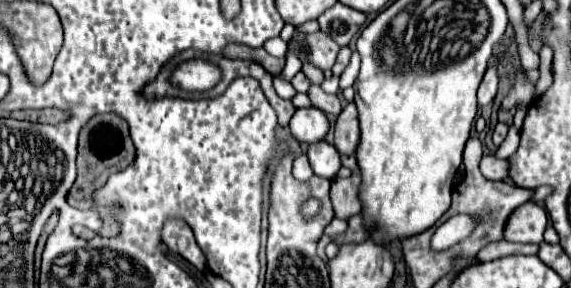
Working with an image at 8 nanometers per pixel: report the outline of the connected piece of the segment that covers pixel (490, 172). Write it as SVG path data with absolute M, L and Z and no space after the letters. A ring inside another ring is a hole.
M486 155L482 161L480 161L480 171L486 179L492 179L492 181L502 181L504 177L508 177L508 161L506 159L496 159L494 155Z

